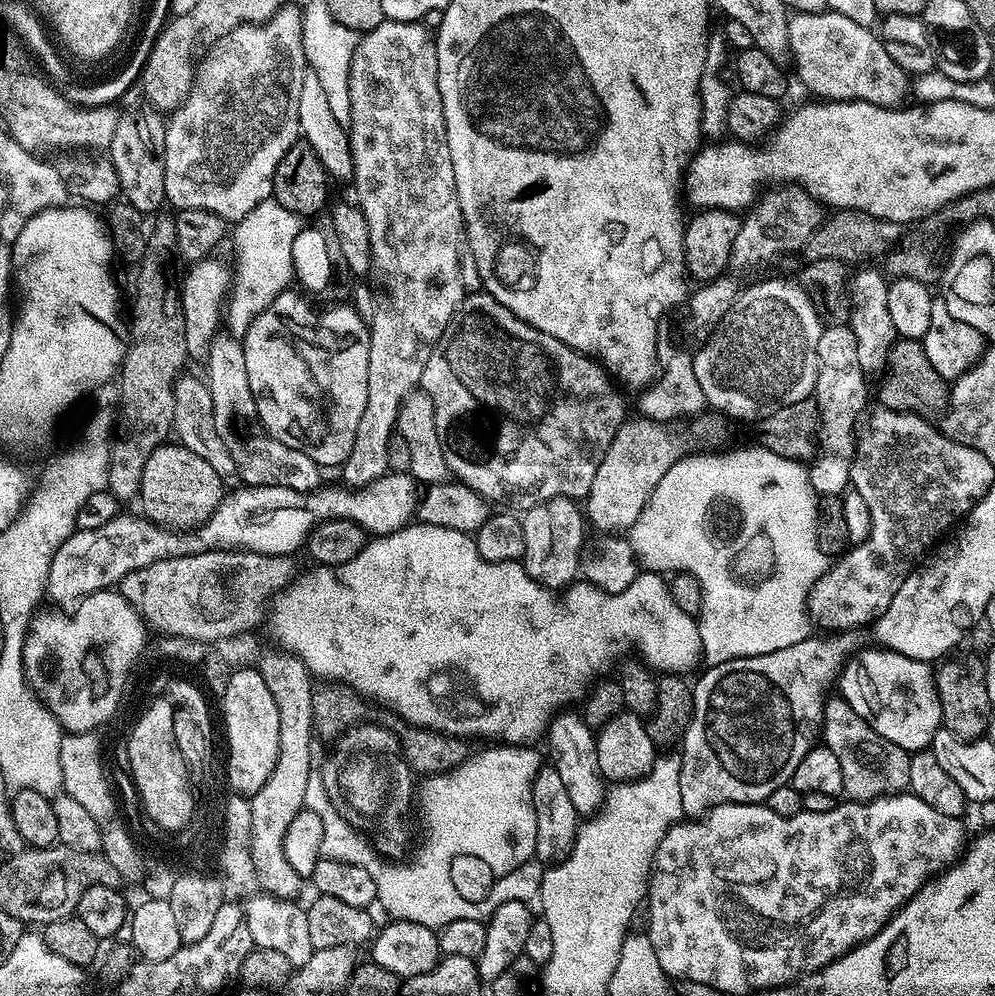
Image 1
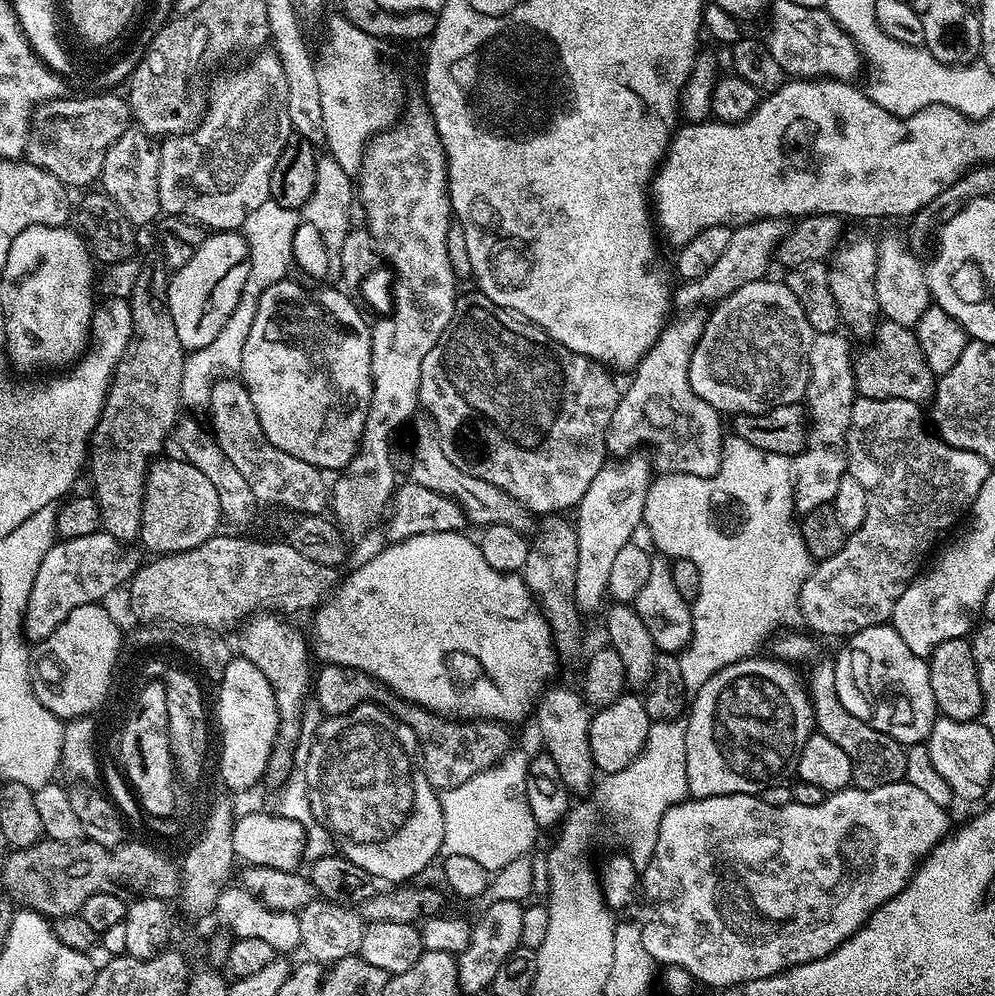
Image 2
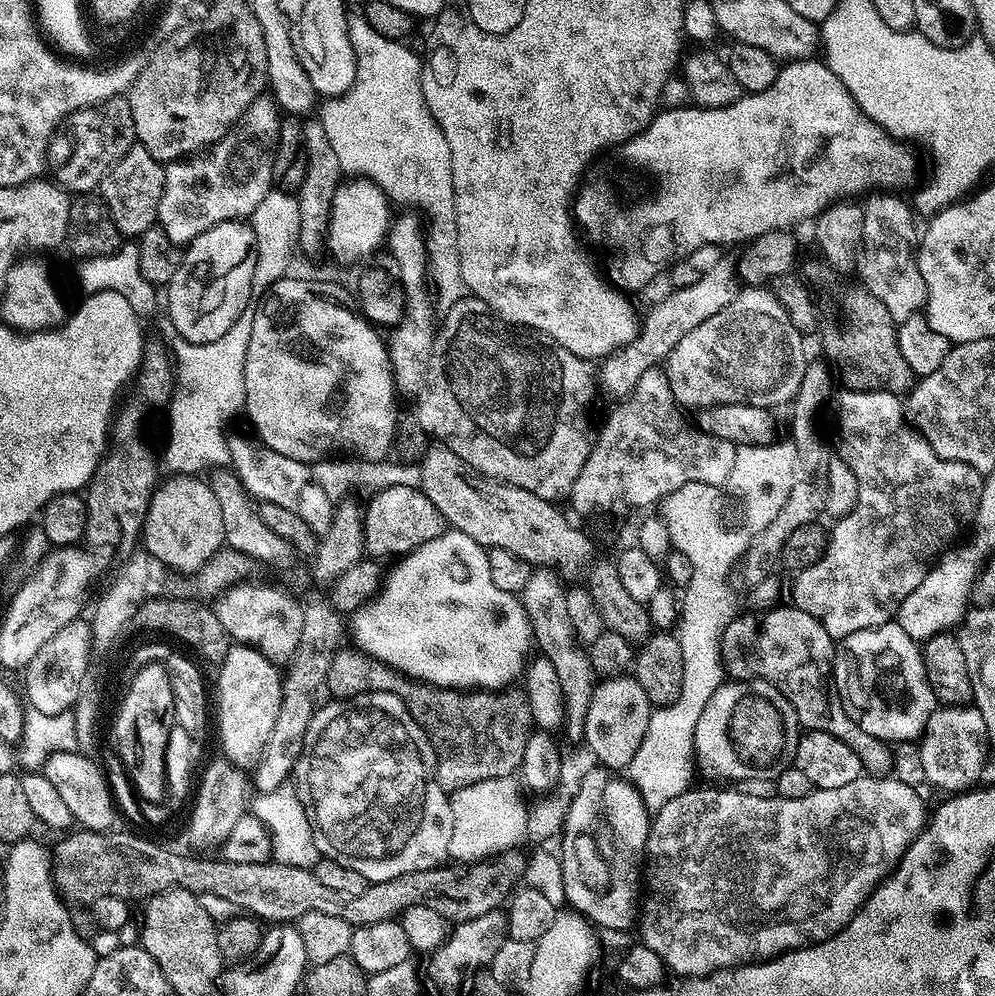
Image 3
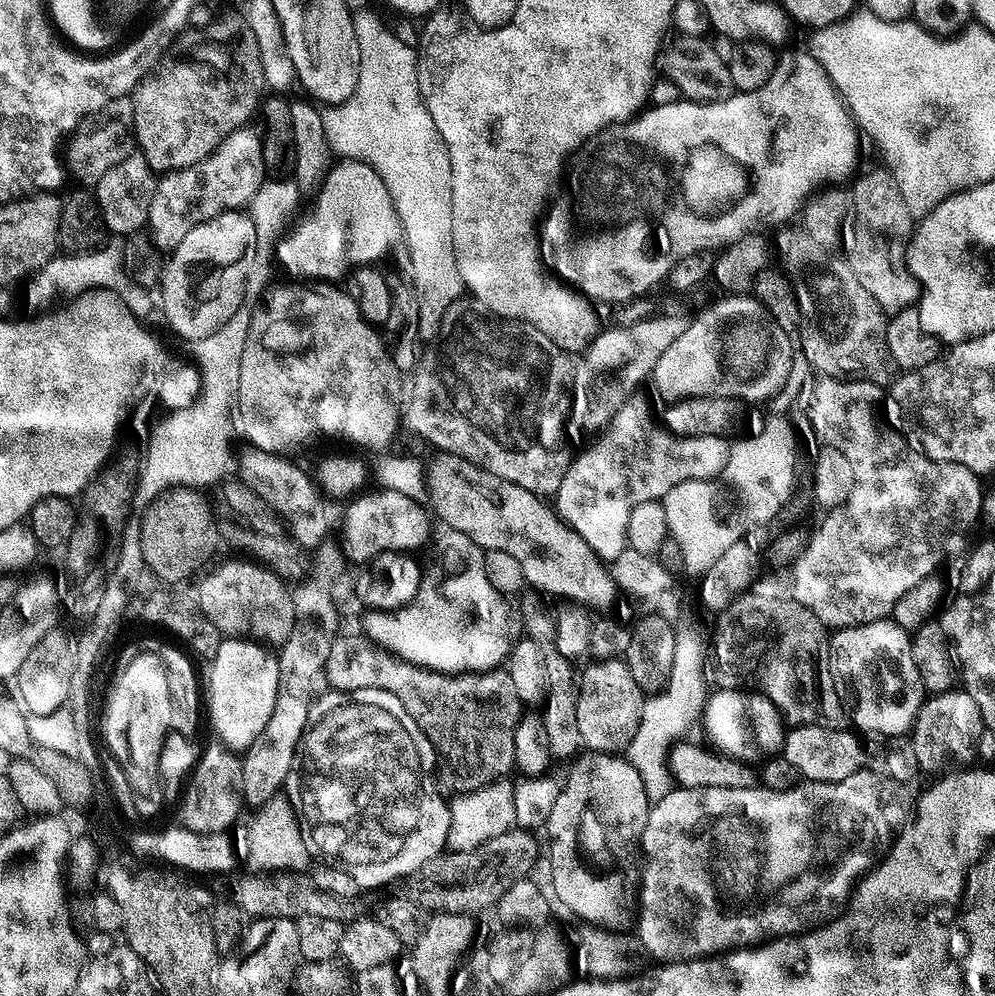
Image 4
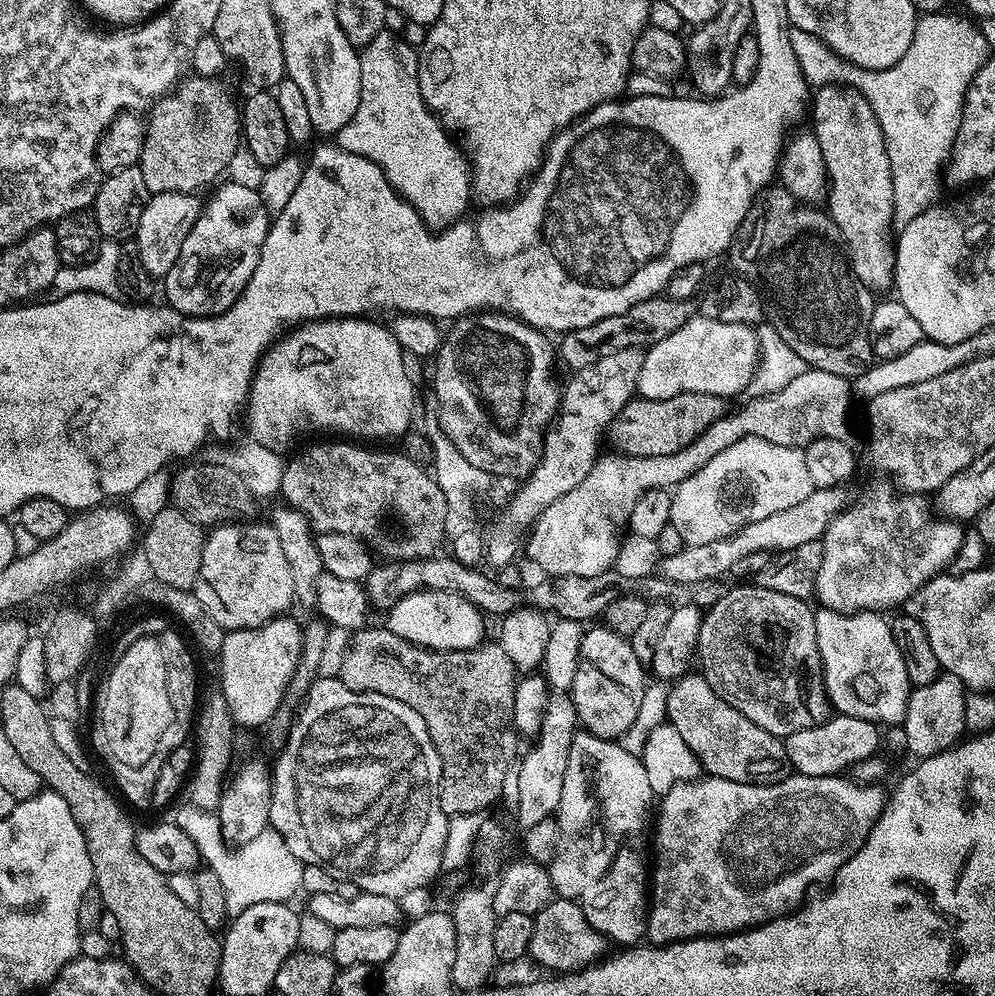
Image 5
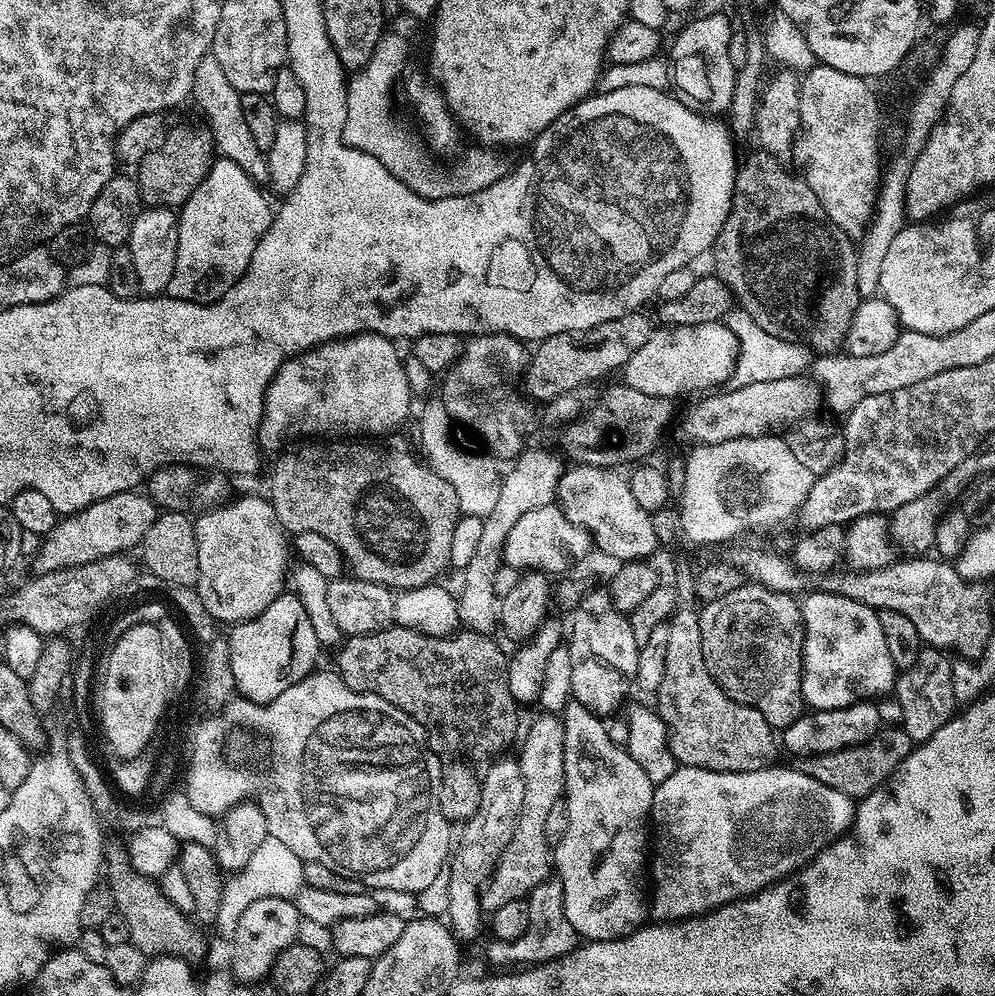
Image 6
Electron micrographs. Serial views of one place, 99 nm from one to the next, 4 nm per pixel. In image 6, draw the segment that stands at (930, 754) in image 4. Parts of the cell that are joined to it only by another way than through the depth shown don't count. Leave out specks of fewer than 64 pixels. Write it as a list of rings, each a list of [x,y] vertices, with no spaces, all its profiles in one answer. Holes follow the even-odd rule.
[[[921,647],[912,668],[903,669],[896,677],[894,697],[900,707],[900,720],[903,730],[910,734],[913,742],[928,740],[936,730],[948,721],[957,711],[958,702],[954,698],[952,685],[952,663],[941,649]]]

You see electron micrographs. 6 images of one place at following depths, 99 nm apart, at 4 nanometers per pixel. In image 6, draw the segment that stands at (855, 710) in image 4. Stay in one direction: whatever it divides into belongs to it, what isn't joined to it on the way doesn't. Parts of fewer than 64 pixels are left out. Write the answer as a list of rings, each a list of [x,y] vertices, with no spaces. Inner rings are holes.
[[[810,592],[803,597],[805,600],[800,604],[800,695],[803,703],[809,709],[825,712],[851,704],[872,702],[877,699],[875,696],[884,696],[887,692],[889,695],[896,687],[898,669],[886,647],[879,611],[862,602],[837,596],[833,592]]]

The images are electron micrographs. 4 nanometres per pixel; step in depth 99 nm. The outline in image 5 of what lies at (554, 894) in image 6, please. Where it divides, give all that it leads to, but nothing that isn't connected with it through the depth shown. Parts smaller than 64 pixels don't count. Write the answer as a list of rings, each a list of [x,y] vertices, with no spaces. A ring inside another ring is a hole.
[[[556,898],[534,918],[534,934],[530,938],[528,951],[531,959],[534,958],[542,967],[549,968],[549,973],[567,974],[579,972],[580,969],[597,963],[605,955],[604,944],[606,945],[606,937],[594,930],[594,926],[590,926],[586,914],[582,914],[577,904]]]

